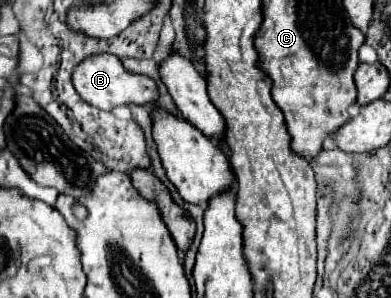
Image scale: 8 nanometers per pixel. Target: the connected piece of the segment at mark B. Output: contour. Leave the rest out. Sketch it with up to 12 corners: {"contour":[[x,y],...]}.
{"contour":[[111,53],[73,71],[89,105],[111,111],[159,101],[147,75],[127,71]]}

